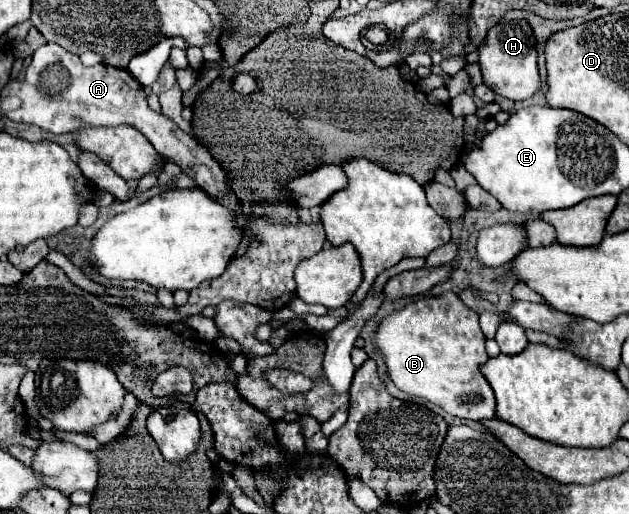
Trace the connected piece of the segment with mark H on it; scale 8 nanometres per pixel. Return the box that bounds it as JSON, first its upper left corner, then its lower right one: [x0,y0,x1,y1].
[477,21,539,101]

